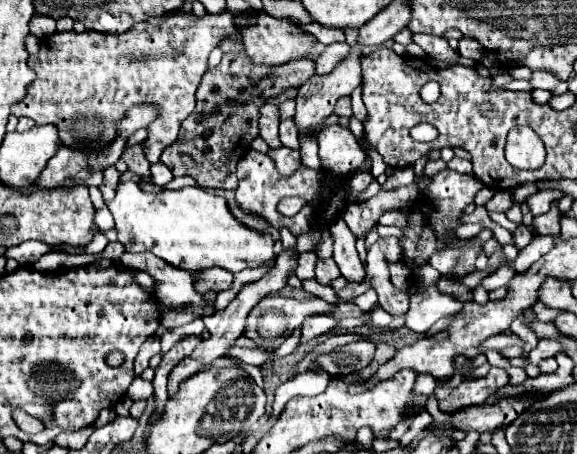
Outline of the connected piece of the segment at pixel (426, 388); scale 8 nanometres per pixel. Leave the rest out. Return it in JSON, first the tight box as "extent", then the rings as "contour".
{"extent":[413,375,437,395],"contour":[[[419,375],[419,377],[417,377],[417,383],[415,383],[415,387],[413,387],[413,389],[419,389],[419,393],[431,395],[431,393],[435,391],[435,385],[437,385],[435,377],[429,377],[429,375]]]}

